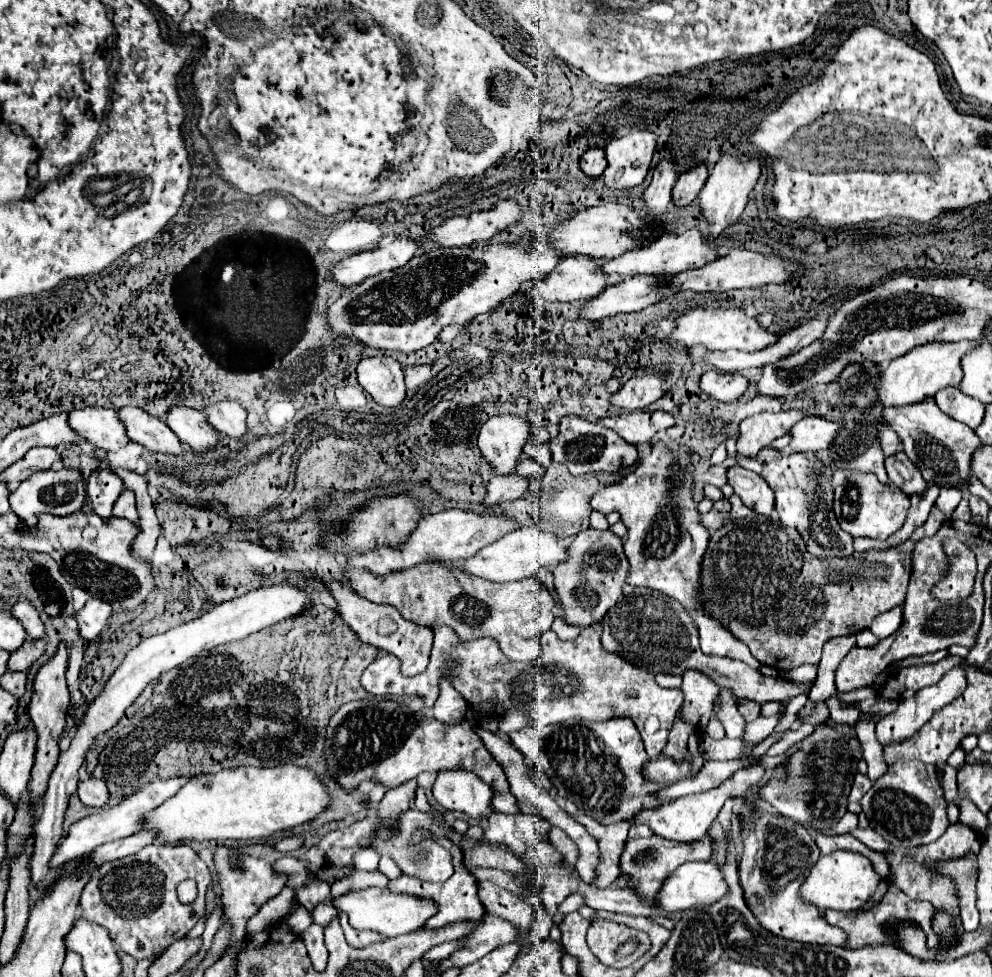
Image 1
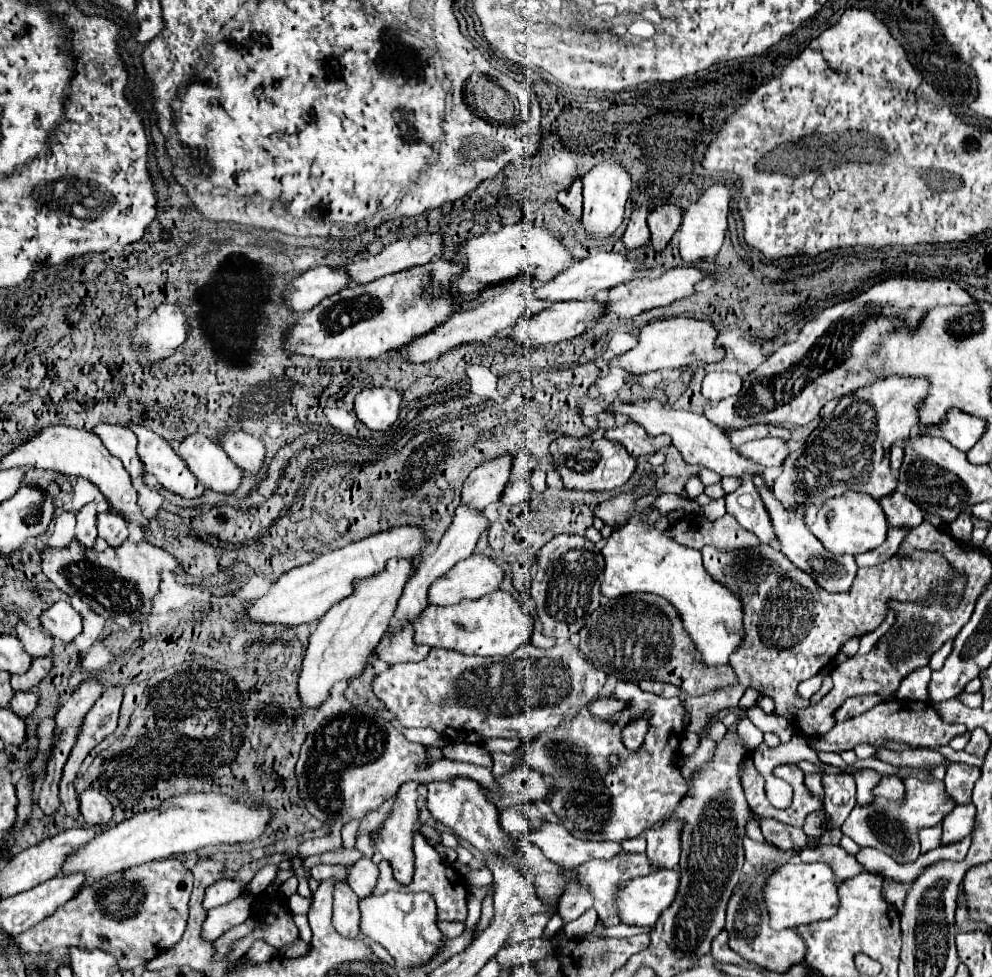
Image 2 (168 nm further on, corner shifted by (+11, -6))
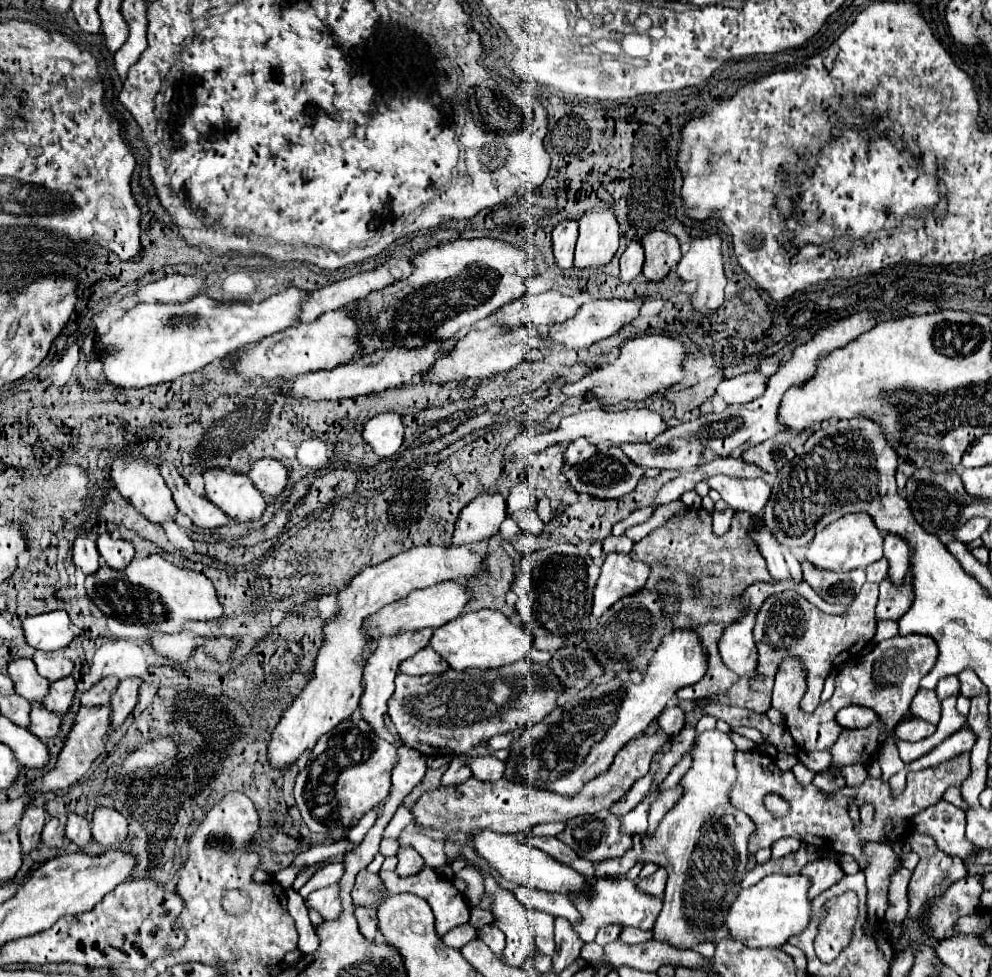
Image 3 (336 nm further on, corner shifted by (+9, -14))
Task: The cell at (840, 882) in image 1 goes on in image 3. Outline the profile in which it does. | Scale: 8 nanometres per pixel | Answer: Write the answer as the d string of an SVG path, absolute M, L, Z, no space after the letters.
M771 874L755 886L741 890L727 914L725 926L731 936L751 948L779 948L789 936L801 934L811 922L811 898L807 896L811 880L803 874Z

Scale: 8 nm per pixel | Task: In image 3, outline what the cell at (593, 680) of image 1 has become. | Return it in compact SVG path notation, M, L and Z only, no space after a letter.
M519 660L495 670L445 670L443 674L395 676L395 694L389 700L391 716L399 738L405 746L419 750L423 756L437 756L441 750L459 756L475 750L495 734L517 734L519 728L543 722L565 694L565 684L541 662Z

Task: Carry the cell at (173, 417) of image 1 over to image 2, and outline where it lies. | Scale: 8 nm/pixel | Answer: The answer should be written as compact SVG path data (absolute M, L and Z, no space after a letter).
M193 434L181 442L177 454L187 462L189 470L197 480L219 494L233 494L241 486L243 472L231 458L221 450L219 444L211 442L203 434Z

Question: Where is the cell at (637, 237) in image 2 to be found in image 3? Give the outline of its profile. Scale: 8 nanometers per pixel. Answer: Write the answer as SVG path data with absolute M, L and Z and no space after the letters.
M631 240L625 248L625 252L621 254L621 274L619 276L621 276L623 282L629 282L629 280L633 280L635 276L641 274L643 258L645 258L645 254L643 254L641 242Z

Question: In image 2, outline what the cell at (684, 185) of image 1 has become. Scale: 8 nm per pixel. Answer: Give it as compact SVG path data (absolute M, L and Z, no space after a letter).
M661 206L649 214L647 226L651 232L651 246L655 252L667 248L679 224L681 224L681 210L677 206Z

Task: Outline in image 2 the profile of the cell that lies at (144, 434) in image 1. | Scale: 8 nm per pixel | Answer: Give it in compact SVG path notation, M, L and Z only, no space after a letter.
M133 424L127 428L137 434L139 438L137 452L145 462L147 472L153 474L159 484L163 484L169 492L179 494L181 498L187 500L203 496L205 488L199 486L197 478L191 474L185 462L175 454L175 450L169 446L167 440L163 440L159 434L155 434L145 426Z

